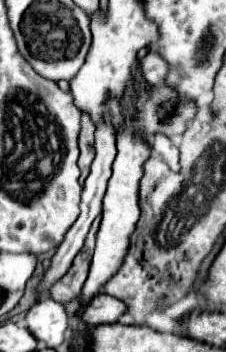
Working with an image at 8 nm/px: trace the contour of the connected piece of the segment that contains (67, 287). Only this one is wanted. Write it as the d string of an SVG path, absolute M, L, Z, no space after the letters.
M96 219L90 227L90 233L86 237L86 243L82 247L82 251L76 255L76 259L72 261L70 269L66 271L66 275L62 275L52 287L50 287L50 299L60 301L62 305L68 305L70 301L74 301L76 297L80 297L80 291L84 287L84 281L88 277L88 269L90 269L90 261L92 261L92 253L94 253L94 245L96 245L96 231L98 231L100 219Z

